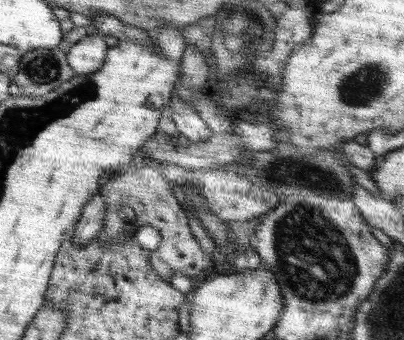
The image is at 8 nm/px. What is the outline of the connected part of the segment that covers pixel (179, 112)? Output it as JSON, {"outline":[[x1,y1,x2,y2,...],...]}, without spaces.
{"outline":[[173,91,172,95,172,120,176,124,178,133,182,133,189,142,204,142,213,134,210,127,201,120,199,114,192,106,182,102]]}

